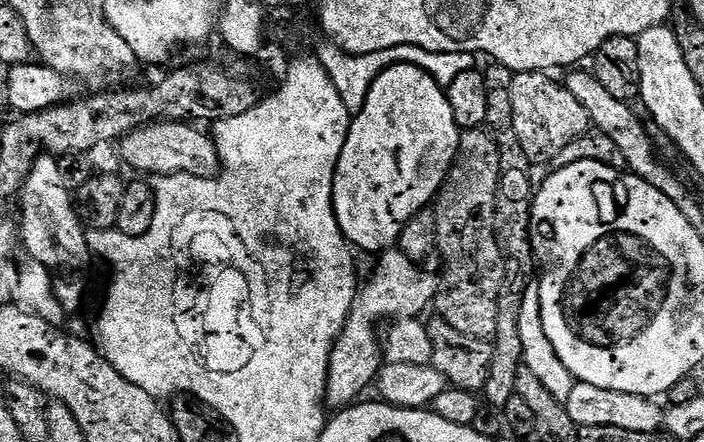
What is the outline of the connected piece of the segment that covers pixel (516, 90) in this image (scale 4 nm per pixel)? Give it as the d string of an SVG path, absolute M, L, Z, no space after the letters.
M517 72L511 77L512 84L506 88L512 103L512 132L521 150L532 160L551 161L558 150L566 150L570 142L583 136L590 128L586 110L582 110L578 98L574 98L563 83L555 84L550 77L542 72Z

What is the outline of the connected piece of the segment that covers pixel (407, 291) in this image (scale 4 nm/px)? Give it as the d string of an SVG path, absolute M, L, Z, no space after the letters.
M385 250L379 253L378 260L380 260L380 265L376 268L376 273L373 274L372 277L369 278L368 281L361 283L359 285L358 291L356 293L356 297L354 298L354 302L352 303L352 309L348 312L348 317L346 318L346 322L344 323L344 329L341 330L340 336L337 338L336 343L332 345L332 353L328 356L328 382L326 385L326 404L329 409L332 410L343 410L349 405L353 403L357 398L363 397L360 396L364 391L371 389L373 387L376 375L380 373L380 369L382 367L382 344L378 339L378 332L376 336L376 328L375 324L379 322L379 320L384 320L383 322L391 321L393 318L412 318L417 315L416 308L420 308L423 304L431 305L433 301L435 301L436 294L438 291L438 280L437 277L432 277L430 273L423 272L421 265L412 261L404 254L402 254L399 250Z

